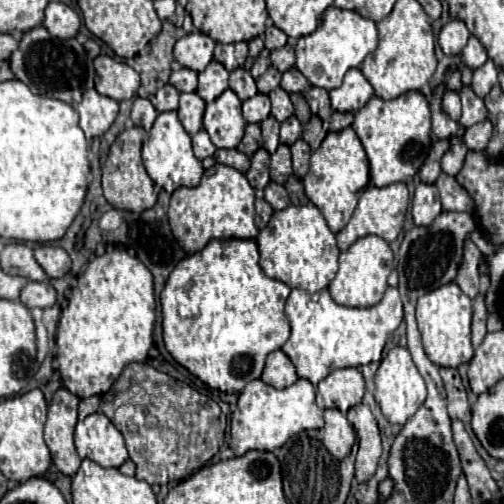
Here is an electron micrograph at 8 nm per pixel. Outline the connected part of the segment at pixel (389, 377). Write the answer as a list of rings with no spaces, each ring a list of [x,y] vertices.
[[[394,347],[388,351],[388,355],[382,359],[382,363],[376,371],[374,383],[376,383],[376,393],[374,393],[376,403],[382,405],[382,415],[390,423],[404,425],[408,421],[408,417],[412,417],[426,401],[426,383],[424,383],[422,375],[418,373],[406,347]]]

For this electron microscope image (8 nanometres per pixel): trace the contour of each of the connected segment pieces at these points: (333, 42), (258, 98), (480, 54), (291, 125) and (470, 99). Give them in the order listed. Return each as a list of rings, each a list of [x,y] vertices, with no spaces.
[[[328,7],[322,15],[322,23],[310,35],[304,35],[296,43],[296,69],[310,81],[314,87],[332,91],[342,85],[342,77],[348,69],[360,67],[366,55],[378,47],[376,23],[346,9]]]
[[[258,93],[258,95],[250,97],[250,99],[246,99],[244,105],[242,105],[242,113],[244,113],[244,119],[248,123],[262,123],[270,115],[270,99],[268,99],[268,95]]]
[[[470,37],[468,45],[462,51],[462,65],[468,65],[470,69],[478,69],[480,65],[484,65],[488,59],[488,53],[484,49],[484,45],[478,41],[478,37]]]
[[[290,117],[290,119],[286,119],[282,123],[282,127],[280,127],[280,143],[292,145],[300,135],[302,135],[302,125],[300,125],[300,121],[296,117]]]
[[[462,85],[460,97],[462,97],[462,119],[460,119],[460,123],[464,127],[470,127],[474,123],[488,119],[488,109],[486,109],[484,101],[472,91],[472,87]]]

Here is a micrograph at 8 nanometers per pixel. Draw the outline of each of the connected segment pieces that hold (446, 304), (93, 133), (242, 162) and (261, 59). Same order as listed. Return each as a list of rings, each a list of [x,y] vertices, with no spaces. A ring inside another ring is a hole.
[[[446,283],[418,299],[416,321],[422,333],[422,345],[432,363],[438,367],[458,367],[474,357],[474,347],[470,339],[472,321],[472,301],[462,293],[456,283]]]
[[[88,89],[82,95],[82,101],[76,105],[80,115],[80,129],[86,133],[86,139],[102,137],[118,115],[118,101],[100,95],[96,89]]]
[[[218,149],[218,151],[214,153],[214,159],[216,159],[218,163],[230,165],[230,167],[234,167],[234,169],[238,169],[238,171],[248,171],[248,167],[250,167],[248,155],[240,153],[238,149]]]
[[[262,49],[260,55],[258,55],[258,59],[254,61],[250,73],[252,73],[254,79],[258,79],[258,77],[268,69],[268,67],[270,67],[270,51],[268,51],[268,49]]]

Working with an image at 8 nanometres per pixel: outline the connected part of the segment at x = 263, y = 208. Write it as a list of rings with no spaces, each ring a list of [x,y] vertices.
[[[258,197],[256,199],[256,225],[260,227],[260,229],[264,229],[266,227],[266,223],[270,221],[270,217],[272,217],[272,207],[262,199],[262,197]]]

